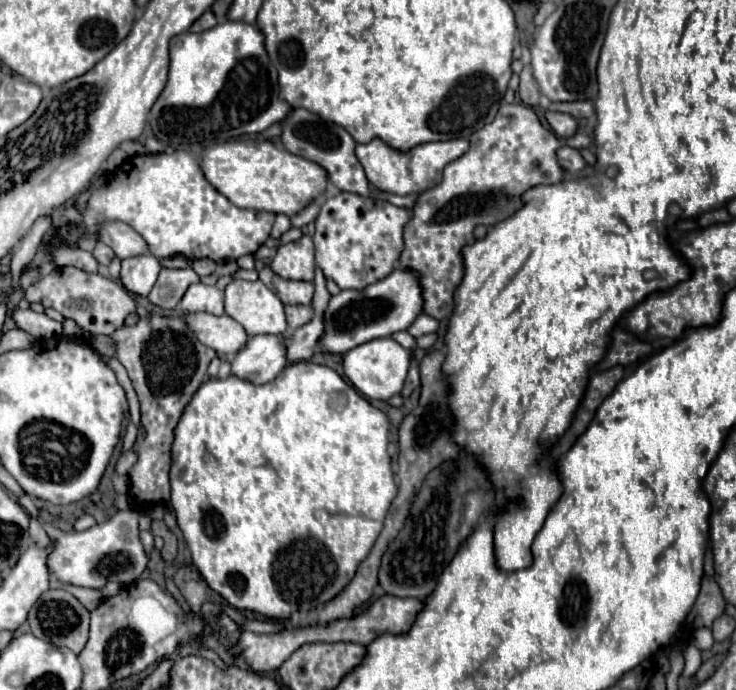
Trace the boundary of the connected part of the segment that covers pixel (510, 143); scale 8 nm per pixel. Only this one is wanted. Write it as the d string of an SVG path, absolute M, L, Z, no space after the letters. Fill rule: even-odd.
M503 104L495 120L471 134L469 142L469 152L445 166L443 182L419 194L403 234L405 250L399 266L419 274L423 314L435 320L449 318L453 310L453 292L463 278L461 248L475 240L473 228L511 216L521 206L525 190L535 184L555 184L565 176L555 156L559 138L543 128L537 114L523 104Z

